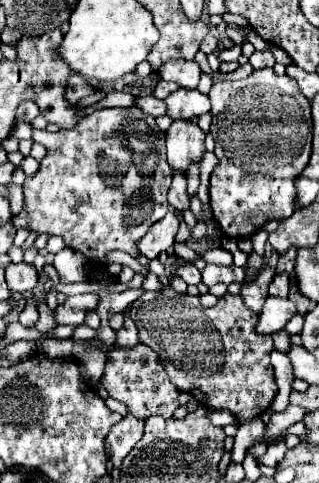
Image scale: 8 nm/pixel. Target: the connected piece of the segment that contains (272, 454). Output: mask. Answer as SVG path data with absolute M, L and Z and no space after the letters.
M280 436L276 444L268 446L266 456L260 456L260 458L258 458L258 462L260 462L260 464L264 464L264 466L276 466L276 464L284 458L284 452L286 452L286 450L288 450L288 448L286 448L286 438L284 438L284 436Z

